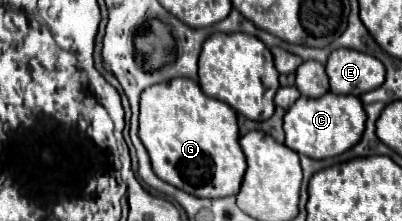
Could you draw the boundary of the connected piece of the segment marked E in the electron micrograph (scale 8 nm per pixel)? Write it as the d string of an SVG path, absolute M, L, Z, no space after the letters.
M334 50L326 62L330 92L362 96L376 90L384 82L384 66L374 56L364 56L352 50Z

